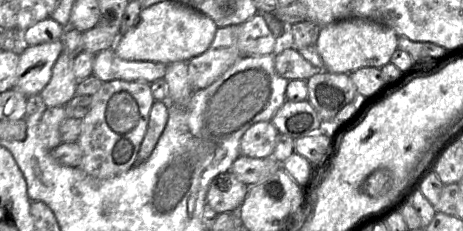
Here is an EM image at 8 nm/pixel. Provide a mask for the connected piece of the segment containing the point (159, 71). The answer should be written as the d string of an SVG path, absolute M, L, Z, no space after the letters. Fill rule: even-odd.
M112 48L95 54L93 75L102 82L124 80L151 84L165 77L167 66L150 61L123 60L115 54Z

